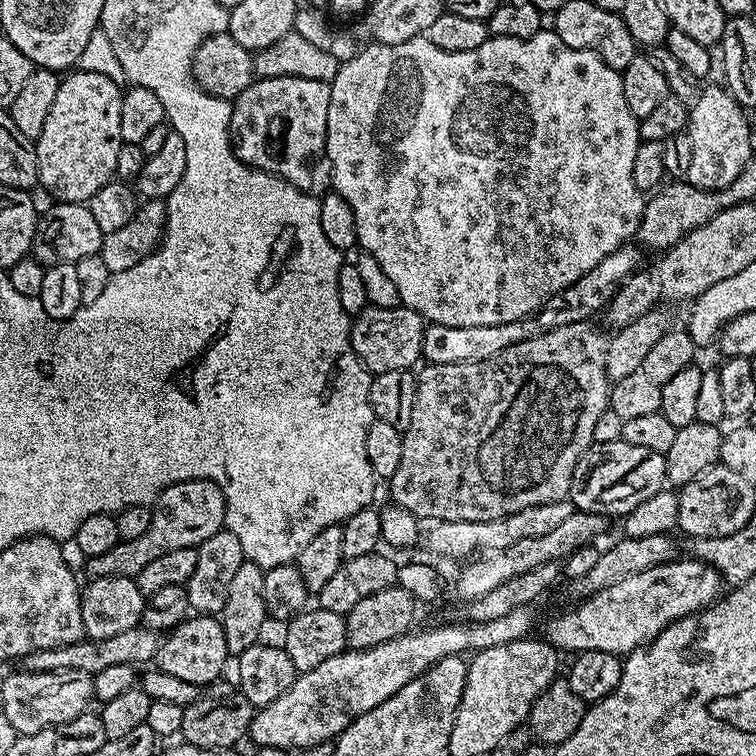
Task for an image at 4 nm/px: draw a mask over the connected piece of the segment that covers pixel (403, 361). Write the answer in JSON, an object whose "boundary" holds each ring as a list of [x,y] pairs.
{"boundary":[[[403,306],[398,308],[373,308],[359,312],[352,320],[352,349],[369,372],[408,370],[415,360],[421,359],[422,334],[426,321],[414,310]]]}

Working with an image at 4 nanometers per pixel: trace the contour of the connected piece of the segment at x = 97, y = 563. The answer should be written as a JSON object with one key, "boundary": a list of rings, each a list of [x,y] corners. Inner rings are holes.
{"boundary":[[[187,480],[166,486],[151,505],[152,517],[146,534],[133,540],[121,540],[106,554],[93,556],[87,561],[88,576],[131,576],[135,578],[149,562],[154,562],[170,550],[199,548],[206,538],[224,528],[224,491],[209,480]]]}

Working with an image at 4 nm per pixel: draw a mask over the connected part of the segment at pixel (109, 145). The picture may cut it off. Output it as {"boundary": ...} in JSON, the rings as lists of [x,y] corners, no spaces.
{"boundary":[[[72,70],[61,79],[58,86],[58,95],[54,97],[54,106],[50,106],[50,114],[46,118],[46,126],[42,126],[42,134],[36,140],[36,157],[38,158],[38,170],[40,171],[39,187],[45,188],[53,197],[53,201],[62,204],[83,204],[89,200],[94,194],[98,194],[98,190],[102,190],[102,186],[106,186],[114,179],[116,167],[118,166],[118,150],[122,143],[122,88],[121,85],[114,83],[110,78],[103,74],[84,72],[81,70]]]}

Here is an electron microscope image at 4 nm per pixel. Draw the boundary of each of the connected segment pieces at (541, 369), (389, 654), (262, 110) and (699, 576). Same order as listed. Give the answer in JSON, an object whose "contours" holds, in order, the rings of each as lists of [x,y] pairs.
{"contours":[[[[574,322],[558,326],[558,330],[550,330],[514,346],[506,346],[506,350],[494,354],[494,358],[486,358],[480,362],[425,363],[424,369],[416,376],[416,397],[414,410],[410,414],[410,426],[402,430],[402,458],[390,481],[391,503],[417,518],[424,519],[425,516],[431,522],[490,522],[494,518],[506,518],[518,510],[526,510],[526,506],[542,506],[546,502],[567,500],[570,482],[574,478],[574,466],[578,466],[583,452],[592,447],[594,426],[598,417],[610,406],[610,381],[606,374],[609,337],[603,336],[594,325],[592,322]]],[[[531,607],[519,608],[502,618],[494,618],[492,622],[459,622],[460,624],[446,624],[442,628],[430,628],[426,632],[410,630],[404,636],[394,638],[390,642],[382,642],[373,648],[353,648],[341,652],[334,658],[326,658],[326,662],[314,666],[314,670],[299,673],[290,690],[286,690],[286,694],[274,698],[274,702],[270,702],[264,708],[255,709],[248,727],[247,739],[253,740],[256,748],[274,746],[285,750],[313,748],[335,741],[336,737],[343,734],[359,716],[382,706],[386,698],[398,694],[398,690],[402,690],[406,682],[421,676],[426,669],[434,666],[434,662],[447,656],[475,654],[482,650],[490,650],[490,646],[506,646],[506,642],[525,639],[531,633],[528,631],[532,628],[532,611]]],[[[256,78],[242,94],[232,101],[230,114],[230,134],[232,151],[249,168],[261,168],[263,172],[272,172],[283,176],[296,188],[313,194],[324,194],[332,183],[332,167],[326,150],[328,133],[328,111],[330,110],[331,87],[326,82],[310,82],[310,78]]],[[[677,558],[668,564],[642,570],[640,574],[630,574],[620,582],[614,582],[612,586],[585,595],[581,604],[558,613],[545,626],[542,636],[561,653],[579,654],[590,650],[606,650],[610,654],[623,657],[627,653],[635,652],[637,648],[644,647],[645,644],[652,643],[653,638],[675,620],[693,616],[696,612],[704,611],[709,604],[715,604],[722,595],[720,584],[722,585],[722,577],[711,565],[693,558]]]]}

